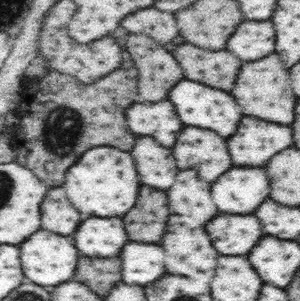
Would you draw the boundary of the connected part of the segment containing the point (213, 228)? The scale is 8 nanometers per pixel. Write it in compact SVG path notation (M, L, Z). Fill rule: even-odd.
M218 215L206 223L206 231L222 255L246 255L264 237L254 215Z

